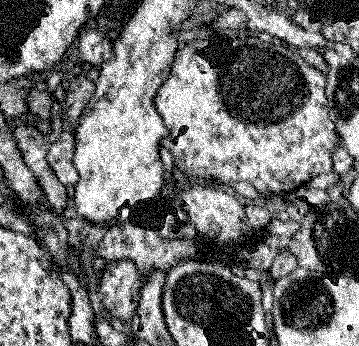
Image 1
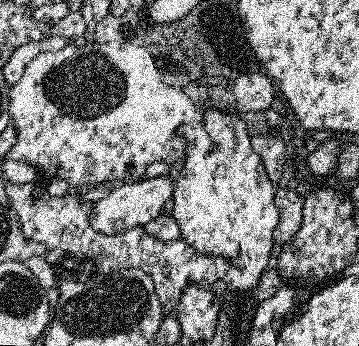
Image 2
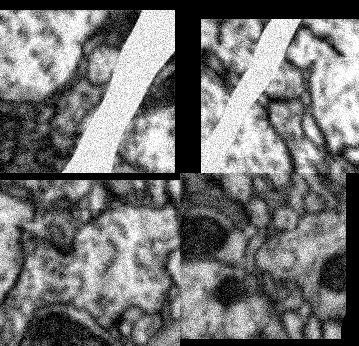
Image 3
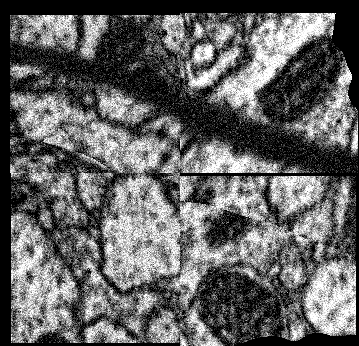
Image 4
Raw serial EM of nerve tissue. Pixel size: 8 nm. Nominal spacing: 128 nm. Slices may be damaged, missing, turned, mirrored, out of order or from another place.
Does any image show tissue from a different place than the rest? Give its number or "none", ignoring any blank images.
none

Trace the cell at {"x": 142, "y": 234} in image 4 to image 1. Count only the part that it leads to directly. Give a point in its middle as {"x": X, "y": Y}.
{"x": 118, "y": 150}

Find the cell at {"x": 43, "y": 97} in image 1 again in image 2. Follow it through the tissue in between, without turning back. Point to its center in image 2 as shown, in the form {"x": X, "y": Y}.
{"x": 322, "y": 161}

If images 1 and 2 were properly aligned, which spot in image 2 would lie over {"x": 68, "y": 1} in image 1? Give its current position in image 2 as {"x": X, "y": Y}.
{"x": 293, "y": 52}

